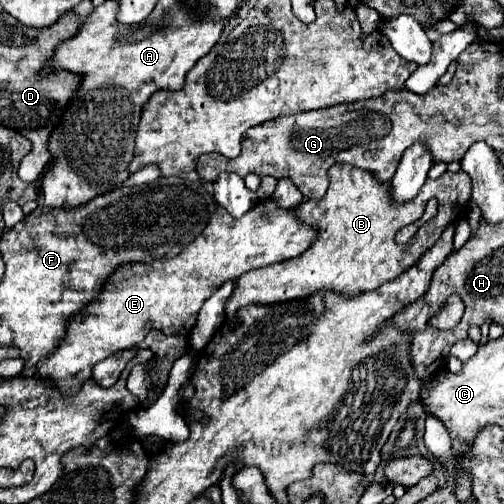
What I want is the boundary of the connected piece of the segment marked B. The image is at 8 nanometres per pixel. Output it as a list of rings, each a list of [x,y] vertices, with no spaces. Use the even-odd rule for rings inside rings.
[[[334,164],[328,172],[330,176],[330,186],[328,192],[324,194],[324,198],[320,200],[306,200],[300,204],[298,208],[298,218],[306,224],[314,224],[318,228],[318,240],[298,258],[286,260],[286,262],[278,262],[266,268],[258,268],[252,272],[246,272],[244,276],[240,276],[240,280],[236,282],[236,290],[230,296],[228,304],[226,304],[226,316],[234,318],[236,310],[248,304],[270,304],[270,302],[284,302],[284,300],[298,300],[304,296],[310,296],[310,292],[316,290],[336,290],[342,294],[360,294],[366,290],[374,290],[378,286],[382,286],[388,280],[394,280],[396,276],[400,276],[406,268],[414,265],[418,259],[440,238],[440,234],[446,230],[446,226],[450,226],[454,220],[458,220],[458,216],[464,216],[464,210],[470,202],[472,196],[472,178],[468,174],[460,172],[444,172],[440,178],[432,180],[428,178],[426,184],[420,188],[416,200],[408,200],[408,202],[396,202],[390,194],[390,186],[386,182],[376,180],[376,176],[368,170],[362,168],[354,168],[348,166],[348,172],[340,172],[340,164]],[[430,198],[438,200],[438,216],[434,216],[432,220],[428,220],[426,224],[420,226],[420,230],[412,236],[412,240],[408,244],[396,244],[394,236],[400,228],[404,228],[406,224],[416,222],[422,212],[424,206]]]

